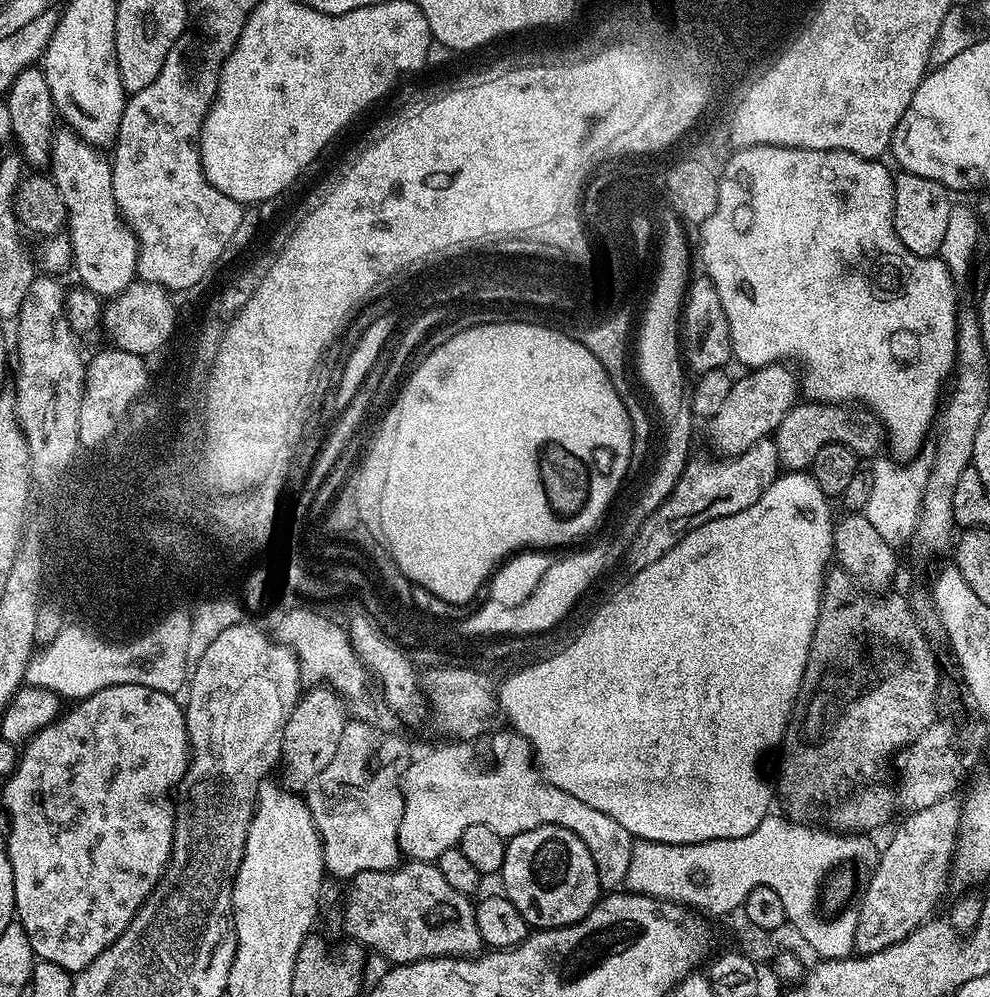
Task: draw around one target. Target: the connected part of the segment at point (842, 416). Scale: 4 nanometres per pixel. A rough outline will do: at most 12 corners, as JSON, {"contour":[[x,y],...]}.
{"contour":[[797,402],[776,427],[781,469],[811,469],[827,444],[885,447],[863,406]]}

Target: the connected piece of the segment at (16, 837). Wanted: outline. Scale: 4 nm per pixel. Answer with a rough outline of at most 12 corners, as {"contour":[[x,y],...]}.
{"contour":[[116,685],[3,781],[15,919],[78,974],[168,869],[181,701]]}

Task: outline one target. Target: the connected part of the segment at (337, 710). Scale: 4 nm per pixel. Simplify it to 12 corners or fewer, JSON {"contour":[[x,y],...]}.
{"contour":[[312,686],[286,722],[282,768],[319,776],[350,719],[335,688]]}

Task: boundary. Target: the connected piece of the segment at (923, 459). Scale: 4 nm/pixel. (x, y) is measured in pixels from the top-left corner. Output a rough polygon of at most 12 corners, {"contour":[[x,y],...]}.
{"contour":[[934,450],[871,461],[862,511],[893,546],[915,533]]}

